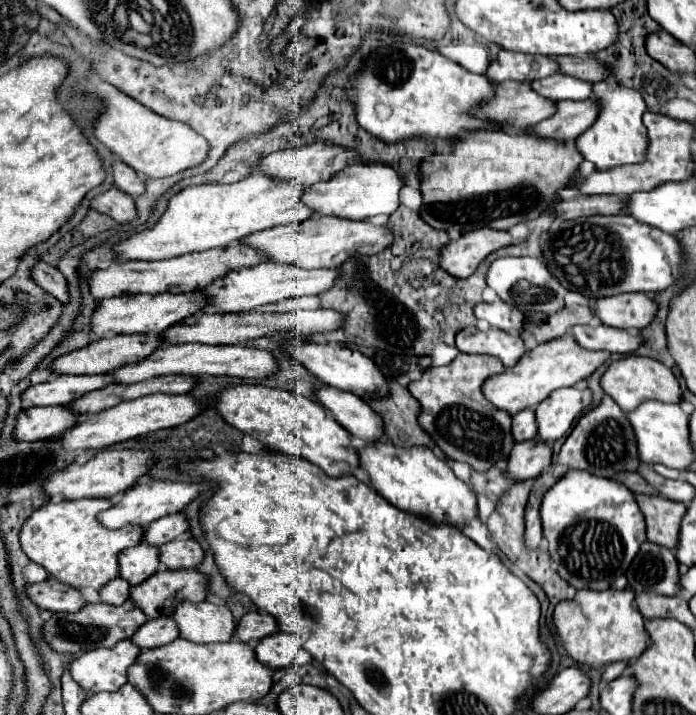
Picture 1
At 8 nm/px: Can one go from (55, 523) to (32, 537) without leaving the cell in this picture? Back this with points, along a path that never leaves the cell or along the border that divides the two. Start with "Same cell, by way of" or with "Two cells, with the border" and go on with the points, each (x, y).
Same cell, by way of (43, 542)

